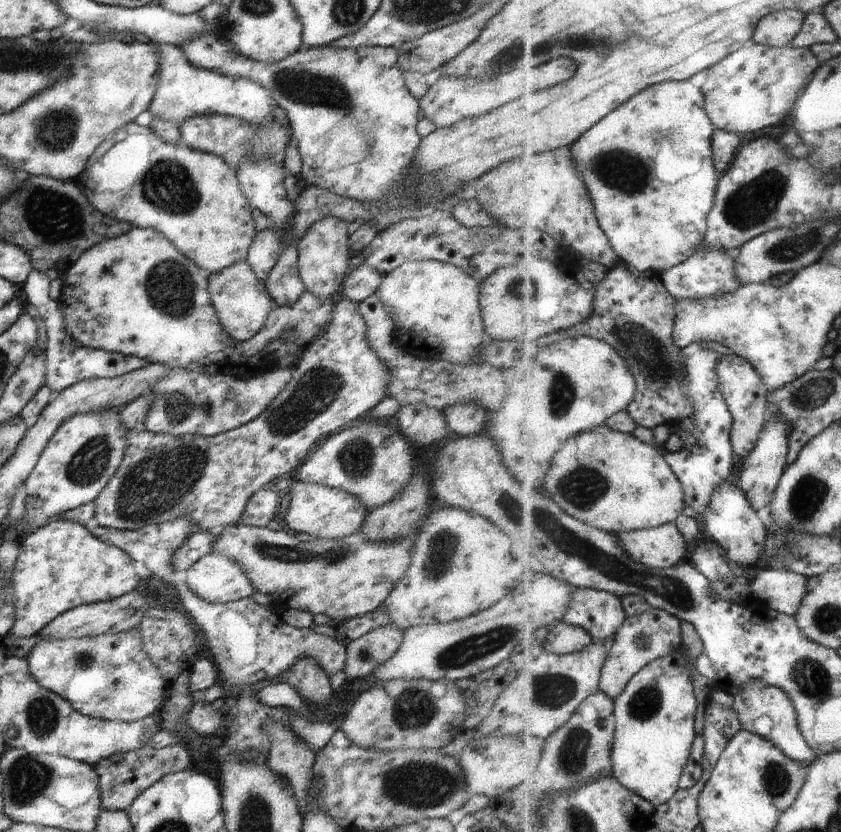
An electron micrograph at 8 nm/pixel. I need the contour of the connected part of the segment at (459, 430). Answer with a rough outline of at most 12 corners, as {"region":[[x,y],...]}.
{"region":[[476,402],[443,411],[449,431],[460,437],[480,434],[488,418]]}

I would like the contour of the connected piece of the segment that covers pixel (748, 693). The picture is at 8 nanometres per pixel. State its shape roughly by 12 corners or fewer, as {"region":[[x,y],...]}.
{"region":[[754,680],[738,689],[741,730],[772,740],[808,767],[819,755],[795,701]]}

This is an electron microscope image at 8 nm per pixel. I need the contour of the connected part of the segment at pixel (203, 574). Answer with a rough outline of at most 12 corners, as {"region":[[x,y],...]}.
{"region":[[210,552],[183,573],[210,604],[255,594],[236,560]]}

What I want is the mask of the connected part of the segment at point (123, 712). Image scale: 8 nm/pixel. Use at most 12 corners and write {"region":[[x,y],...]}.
{"region":[[138,627],[42,638],[32,677],[83,716],[136,722],[168,686]]}

